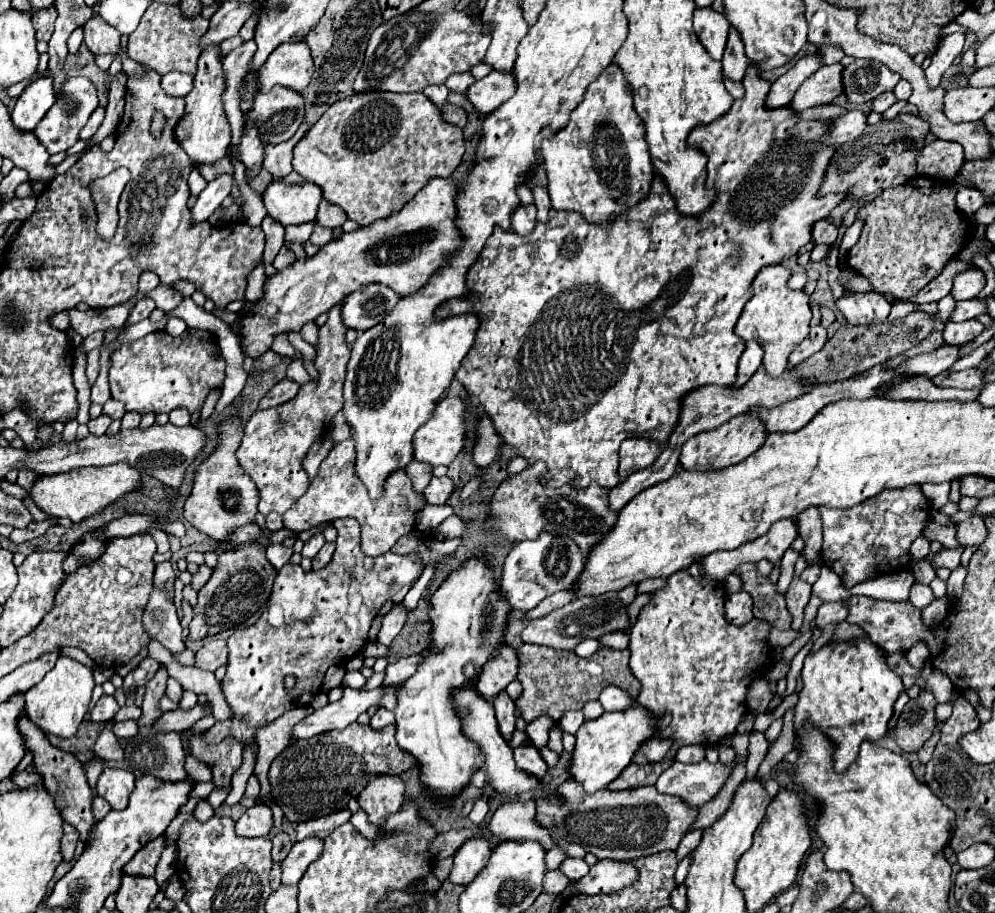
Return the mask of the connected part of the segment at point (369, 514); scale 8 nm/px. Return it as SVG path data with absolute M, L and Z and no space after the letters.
M347 439L339 445L335 445L329 451L329 455L325 457L325 461L321 463L319 473L311 481L307 493L283 515L283 525L291 531L301 533L301 531L311 529L311 527L325 523L325 521L335 521L339 517L353 517L361 525L361 549L363 549L363 553L377 557L377 555L387 553L399 537L407 535L415 527L417 513L425 507L427 501L425 501L423 493L417 493L413 489L411 479L407 477L405 471L395 471L387 479L385 495L377 501L371 501L365 485L355 475L353 465L355 465L353 439Z

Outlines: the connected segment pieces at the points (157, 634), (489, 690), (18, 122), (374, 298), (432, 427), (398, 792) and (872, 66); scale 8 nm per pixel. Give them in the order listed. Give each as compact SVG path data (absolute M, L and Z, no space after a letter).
M153 587L143 611L143 629L171 653L185 649L185 643L181 641L181 623L165 587Z
M507 643L499 645L495 657L483 665L475 689L479 695L483 695L487 701L491 701L499 691L503 691L513 679L517 677L517 657L515 649Z
M39 77L31 81L25 91L17 97L15 109L11 113L13 125L21 131L33 131L35 125L43 119L47 109L53 105L53 81L51 77Z
M365 285L343 301L343 323L357 331L365 331L383 321L399 299L401 297L393 289L387 289L387 285Z
M445 397L443 401L439 401L433 417L413 435L415 459L431 465L451 465L451 461L461 453L465 445L465 411L467 407L459 397Z
M399 775L395 777L371 777L367 789L359 795L359 805L367 811L369 821L377 827L383 825L385 817L395 813L403 803L405 783Z
M857 59L843 71L845 95L853 103L871 101L879 93L893 91L899 81L899 73L893 73L879 61L871 59Z

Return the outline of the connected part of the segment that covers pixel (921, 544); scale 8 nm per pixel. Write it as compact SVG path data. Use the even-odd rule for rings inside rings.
M919 535L919 537L913 541L913 545L911 545L911 555L913 555L915 561L925 559L925 557L929 555L929 541L927 541L925 535Z

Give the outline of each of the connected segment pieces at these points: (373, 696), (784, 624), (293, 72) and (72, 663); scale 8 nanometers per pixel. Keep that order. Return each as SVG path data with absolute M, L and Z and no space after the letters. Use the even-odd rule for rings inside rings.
M401 683L381 685L373 691L355 691L347 685L343 685L343 697L335 703L329 703L327 707L319 709L319 711L313 711L303 721L299 721L293 729L293 737L295 739L309 739L309 737L315 737L323 731L343 729L343 727L351 725L353 721L357 721L357 717L361 713L365 713L371 705L375 705L379 709L381 699L385 697L387 691L397 695L399 689L401 689Z
M753 563L741 565L735 571L743 581L743 591L753 597L753 615L769 621L777 629L791 629L791 613L787 609L785 597L777 593L775 585L769 583L767 577L757 573Z
M305 41L279 45L269 55L269 59L255 71L257 89L261 93L269 91L273 85L283 85L301 93L309 85L311 75L313 59Z
M59 657L55 667L43 677L43 681L39 681L25 693L27 717L45 733L57 735L61 739L73 737L87 715L93 687L93 671L89 667L71 657Z

